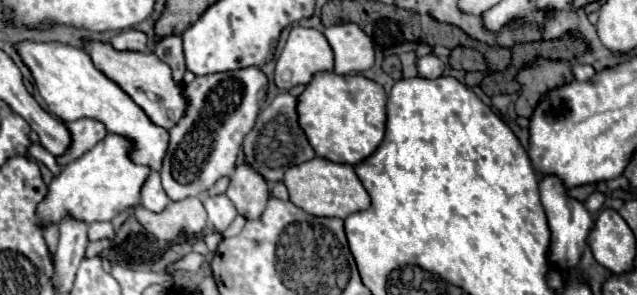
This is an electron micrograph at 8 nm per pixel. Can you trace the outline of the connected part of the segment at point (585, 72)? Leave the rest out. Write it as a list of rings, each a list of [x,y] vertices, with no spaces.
[[[576,64],[572,72],[574,72],[576,80],[580,80],[580,82],[588,82],[588,80],[594,80],[594,76],[596,76],[596,70],[594,70],[592,66],[586,66],[586,64]]]

